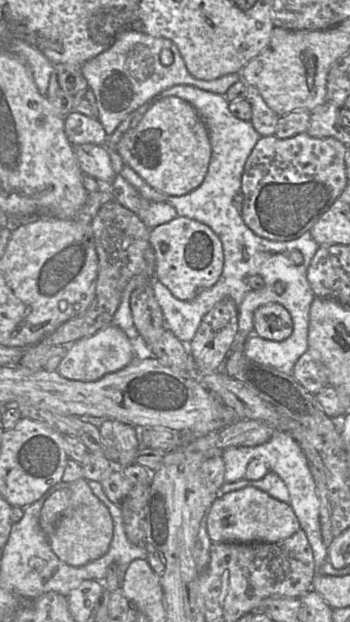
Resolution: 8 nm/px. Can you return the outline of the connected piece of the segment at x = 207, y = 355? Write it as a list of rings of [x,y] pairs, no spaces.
[[[223,298],[203,317],[188,344],[188,354],[202,374],[223,368],[237,333],[238,306],[232,298]]]

